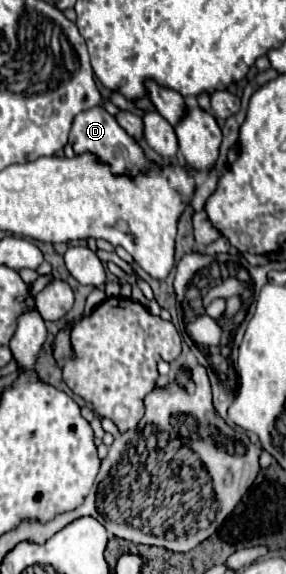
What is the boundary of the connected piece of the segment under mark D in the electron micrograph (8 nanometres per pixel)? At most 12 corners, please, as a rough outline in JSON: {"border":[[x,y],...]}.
{"border":[[101,106],[77,114],[75,154],[91,152],[115,176],[149,168],[143,148]]}

